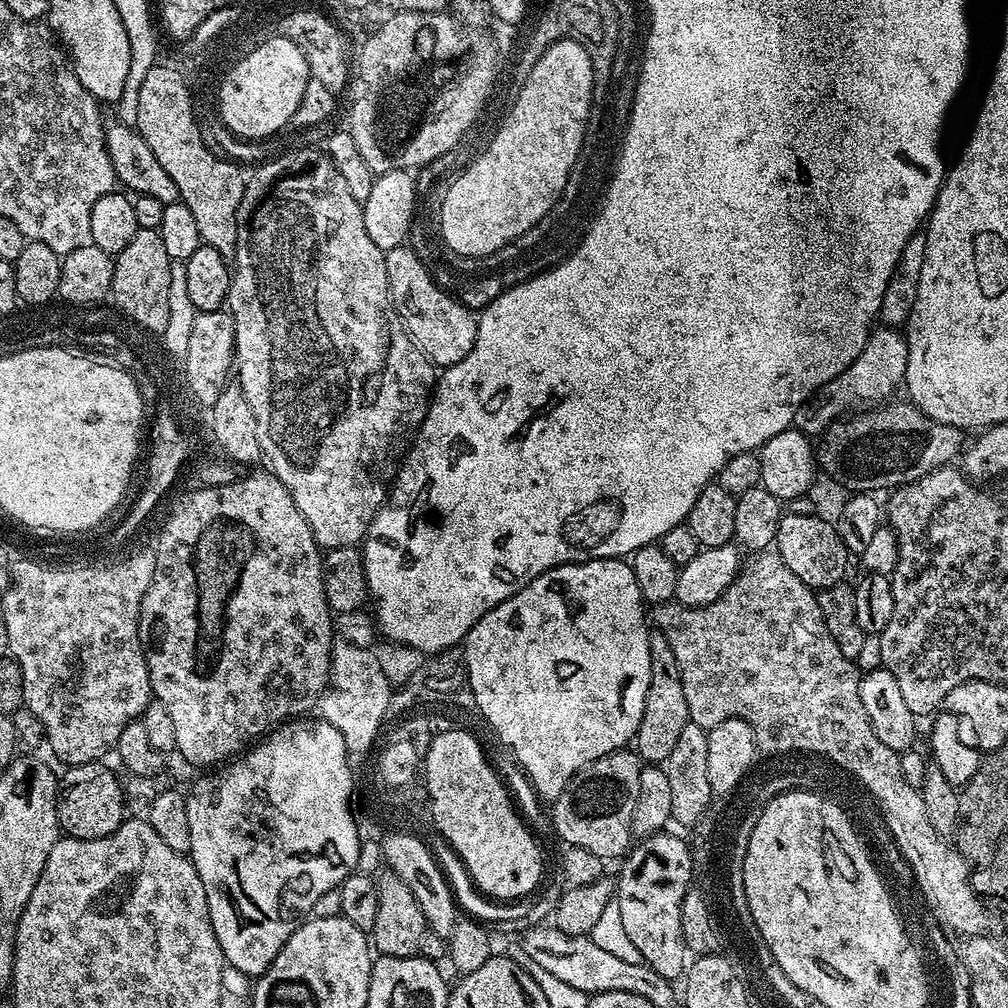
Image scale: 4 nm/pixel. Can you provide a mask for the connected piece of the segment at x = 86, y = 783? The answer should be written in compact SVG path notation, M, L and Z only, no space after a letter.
M97 762L94 764L74 764L67 769L65 776L61 775L58 780L58 791L56 794L56 813L58 814L58 822L60 823L60 831L64 836L73 836L79 840L93 840L94 838L106 838L114 830L118 830L118 826L124 823L126 813L124 813L124 804L126 805L126 792L122 787L122 780L115 776L110 769L107 768L107 763Z

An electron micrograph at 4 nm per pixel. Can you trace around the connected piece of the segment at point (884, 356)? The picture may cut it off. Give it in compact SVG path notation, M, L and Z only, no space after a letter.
M887 326L875 329L864 344L863 352L845 371L836 375L834 379L826 383L816 392L815 396L805 401L803 409L795 412L793 427L807 436L821 435L838 416L856 408L855 410L872 406L887 401L889 396L898 386L905 381L905 370L908 365L907 339L897 330Z

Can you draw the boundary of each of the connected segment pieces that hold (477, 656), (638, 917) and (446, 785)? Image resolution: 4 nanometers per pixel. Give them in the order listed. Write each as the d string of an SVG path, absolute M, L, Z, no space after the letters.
M588 558L583 562L559 564L531 580L521 592L509 600L503 600L496 608L490 609L473 628L468 631L462 644L467 680L473 688L481 713L500 736L503 747L515 757L517 764L528 775L533 790L544 802L555 802L566 790L572 776L590 762L611 752L619 752L636 739L636 731L642 722L642 710L646 706L646 690L650 686L650 646L648 645L649 625L646 623L646 608L634 578L631 563L624 558Z
M671 831L655 832L653 836L643 837L631 845L630 851L623 857L624 865L620 868L620 876L615 877L615 904L622 914L622 930L634 942L641 961L652 967L664 978L671 982L678 981L686 972L686 949L682 938L682 902L686 898L690 885L693 883L694 869L692 866L692 849L689 841L679 840L671 836Z
M450 730L432 738L423 762L422 780L426 785L426 800L430 805L431 822L433 820L436 823L439 835L460 856L480 892L500 902L517 900L535 893L536 883L540 880L540 848L536 845L534 838L536 836L514 807L509 789L490 763L485 749L475 735L472 732Z

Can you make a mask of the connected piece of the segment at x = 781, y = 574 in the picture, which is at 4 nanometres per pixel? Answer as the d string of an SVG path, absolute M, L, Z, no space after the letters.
M765 550L751 559L714 602L701 608L687 608L684 604L669 602L651 609L650 620L655 631L670 642L670 650L674 650L674 658L678 661L689 721L710 729L727 720L752 720L764 749L803 746L835 757L846 773L851 777L857 776L864 783L866 792L876 792L875 795L888 804L884 812L892 812L892 816L884 816L887 828L905 862L912 868L920 893L933 915L944 912L948 930L953 933L959 928L974 928L974 936L987 935L989 925L993 924L992 918L980 909L972 893L968 892L960 857L940 844L936 832L932 832L930 814L926 814L926 802L922 802L919 787L911 785L903 776L901 753L878 742L878 734L874 734L874 726L870 726L866 706L862 706L861 673L857 665L838 650L838 642L830 638L830 630L826 630L822 610L816 601L816 592L807 588L802 578L793 574L790 566L786 566L775 551Z

